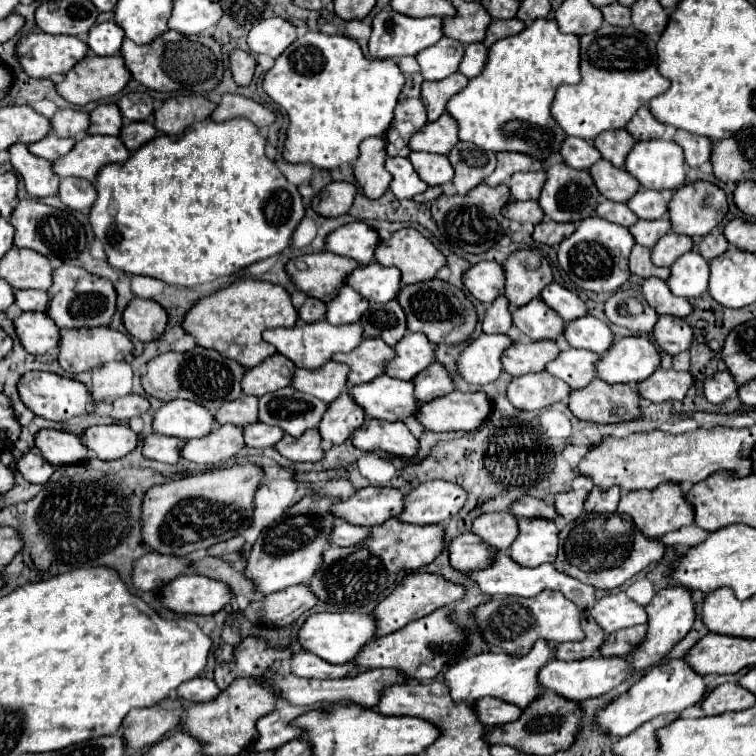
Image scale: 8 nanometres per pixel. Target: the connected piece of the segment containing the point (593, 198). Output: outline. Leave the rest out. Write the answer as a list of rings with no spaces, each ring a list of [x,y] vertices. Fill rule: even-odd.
[[[560,162],[546,170],[546,186],[542,188],[538,202],[540,202],[546,218],[550,218],[554,222],[578,222],[578,220],[592,216],[598,198],[600,198],[600,192],[596,190],[596,186],[586,170],[574,170]]]

